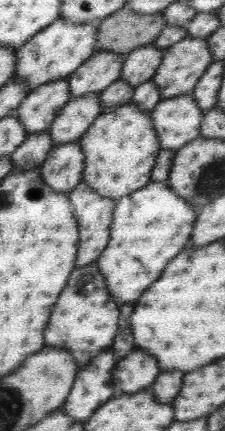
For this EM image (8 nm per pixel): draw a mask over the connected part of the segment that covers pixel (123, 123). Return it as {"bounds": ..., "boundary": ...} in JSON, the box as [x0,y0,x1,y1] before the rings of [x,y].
{"bounds":[78,101,160,201],"boundary":[[[134,101],[99,114],[78,144],[85,160],[82,182],[99,196],[113,201],[140,190],[151,181],[151,171],[160,152],[149,113],[139,109]]]}

